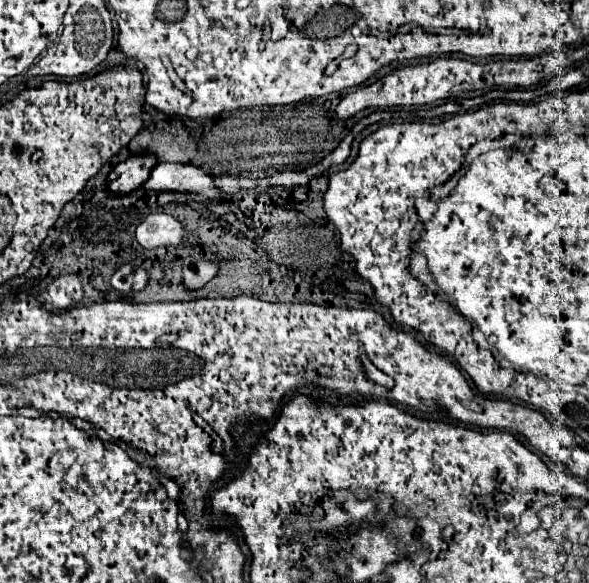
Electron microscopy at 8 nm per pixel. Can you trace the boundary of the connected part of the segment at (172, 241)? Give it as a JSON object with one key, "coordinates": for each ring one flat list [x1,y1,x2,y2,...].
{"coordinates":[[152,212,137,227,137,241,145,249,161,245,179,245,183,241,184,227,173,216,164,212]]}

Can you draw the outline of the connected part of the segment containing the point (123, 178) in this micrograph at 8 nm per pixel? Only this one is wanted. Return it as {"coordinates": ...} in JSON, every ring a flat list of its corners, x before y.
{"coordinates":[[149,153,129,157,127,161,113,167,107,177,107,189,113,191,113,195,127,195,129,191,135,191,145,183,145,179,149,179,153,165,157,165,157,159]]}

